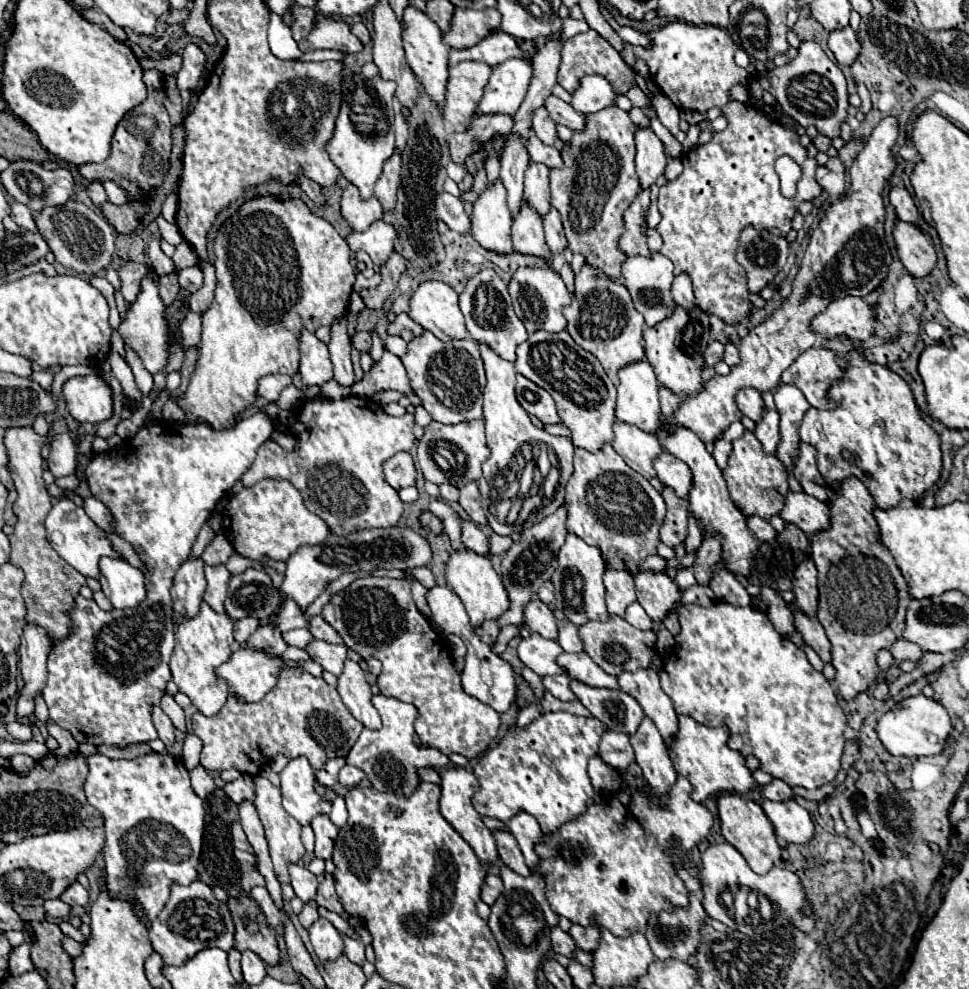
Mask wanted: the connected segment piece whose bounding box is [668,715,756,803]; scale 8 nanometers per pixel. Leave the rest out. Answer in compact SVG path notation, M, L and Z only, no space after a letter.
M680 715L678 717L678 731L674 733L668 749L670 759L678 775L686 777L692 783L692 801L702 803L706 797L720 793L720 791L734 791L734 793L748 793L756 787L752 773L744 765L744 757L738 751L732 751L728 745L728 729L726 727L706 727L694 721L692 717Z

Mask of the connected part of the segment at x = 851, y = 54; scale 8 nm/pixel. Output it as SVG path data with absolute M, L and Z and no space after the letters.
M844 27L838 31L830 31L828 47L842 65L850 65L858 55L860 43L856 39L856 33L850 27Z

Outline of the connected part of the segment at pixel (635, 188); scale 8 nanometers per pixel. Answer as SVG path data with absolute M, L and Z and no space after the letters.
M610 105L608 109L604 109L600 113L592 113L592 117L584 115L584 119L588 121L588 125L584 125L584 129L580 133L572 131L572 139L560 151L564 167L550 169L552 207L556 207L562 215L562 223L564 223L564 231L566 231L570 249L574 253L582 253L586 257L586 263L598 267L608 277L618 279L620 265L626 259L626 255L620 253L620 249L618 249L618 237L624 231L622 213L640 191L640 181L636 181L636 167L634 167L636 125L628 117L628 113L620 111L616 105Z

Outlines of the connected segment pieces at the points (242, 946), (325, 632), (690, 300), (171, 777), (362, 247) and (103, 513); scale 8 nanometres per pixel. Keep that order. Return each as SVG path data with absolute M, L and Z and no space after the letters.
M230 897L228 907L236 923L236 949L254 951L266 963L278 963L278 945L274 931L266 925L264 915L256 909L250 897Z
M316 615L316 617L310 619L308 631L314 635L314 639L322 639L322 641L326 641L326 643L342 643L340 635L338 635L320 615Z
M688 273L674 275L674 281L672 281L672 299L678 305L682 305L686 311L692 311L696 307L694 293L692 293L692 281L690 281Z
M146 753L135 759L108 759L104 755L92 755L86 759L90 773L86 779L86 797L104 817L106 845L102 849L106 861L108 893L112 897L136 897L136 913L144 917L146 927L156 919L162 907L168 903L172 883L190 885L196 881L196 865L202 851L204 833L204 803L192 791L188 769L180 759L169 754Z
M384 219L376 221L370 225L370 229L356 233L350 231L346 235L346 243L348 247L356 253L356 251L366 251L370 255L370 259L374 261L374 265L384 265L390 257L390 253L394 251L394 239L396 239L396 231L390 223L386 223Z
M86 497L82 507L84 507L84 511L88 513L88 517L92 517L92 521L96 521L96 525L100 525L104 531L110 531L110 533L112 533L112 525L110 525L112 517L110 517L108 509L106 509L98 499Z

